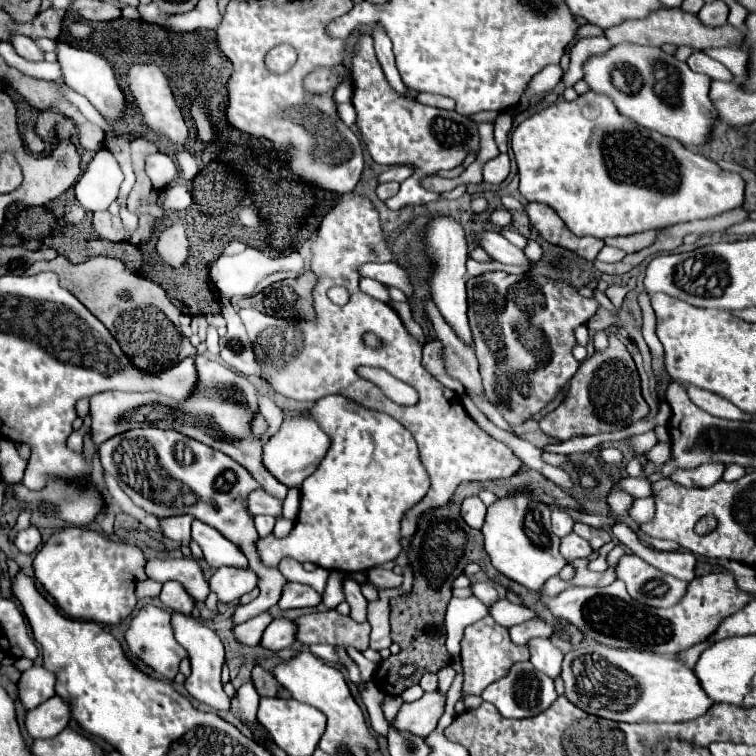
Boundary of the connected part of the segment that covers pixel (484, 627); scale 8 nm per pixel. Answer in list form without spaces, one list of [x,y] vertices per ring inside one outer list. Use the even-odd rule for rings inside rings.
[[[485,616],[483,620],[471,624],[465,628],[465,636],[461,640],[461,658],[463,658],[463,694],[481,694],[491,682],[499,680],[507,670],[521,660],[529,660],[527,646],[517,646],[507,636],[507,628],[501,628],[491,620],[491,616]]]

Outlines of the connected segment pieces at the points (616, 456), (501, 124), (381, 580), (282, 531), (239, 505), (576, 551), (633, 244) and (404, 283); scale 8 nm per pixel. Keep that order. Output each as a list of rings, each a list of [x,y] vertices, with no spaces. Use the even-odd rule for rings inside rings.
[[[601,448],[601,458],[603,458],[607,464],[611,464],[611,466],[619,468],[619,470],[621,470],[621,476],[623,476],[623,478],[627,478],[625,466],[621,464],[621,460],[623,460],[623,454],[621,454],[617,448]]]
[[[501,112],[495,120],[495,142],[501,152],[507,152],[507,134],[513,128],[513,114]]]
[[[373,568],[367,572],[367,578],[381,588],[395,588],[403,582],[403,575],[395,574],[393,570],[387,568]]]
[[[277,518],[277,524],[275,524],[275,528],[273,528],[273,534],[277,536],[277,538],[283,538],[283,536],[287,536],[289,532],[291,532],[291,528],[293,528],[293,520],[287,520],[287,518]]]
[[[141,428],[127,430],[109,438],[99,446],[101,466],[117,478],[123,492],[137,504],[139,508],[155,514],[157,518],[191,514],[197,520],[215,526],[223,536],[227,536],[233,544],[241,546],[249,558],[249,568],[259,574],[259,596],[237,608],[231,616],[233,626],[245,622],[253,614],[261,614],[277,604],[283,582],[287,582],[277,568],[265,568],[255,554],[257,530],[253,526],[253,514],[247,508],[247,496],[253,490],[259,490],[259,482],[251,476],[247,468],[237,464],[227,454],[205,446],[193,438],[187,438],[175,430],[159,430],[159,428]]]
[[[573,532],[567,538],[561,538],[561,554],[563,558],[567,558],[567,562],[573,562],[577,558],[589,558],[591,552],[591,546],[587,546],[587,542],[583,542],[583,538]]]
[[[649,230],[649,232],[641,232],[641,234],[633,234],[633,236],[621,236],[621,238],[607,238],[605,242],[609,246],[615,246],[615,248],[621,248],[625,250],[627,254],[631,252],[637,252],[637,250],[643,250],[647,246],[651,246],[657,238],[661,230]]]
[[[389,262],[389,264],[367,264],[361,266],[361,276],[369,276],[375,278],[387,286],[395,286],[399,290],[403,290],[403,294],[411,300],[413,298],[413,284],[407,276],[405,270],[401,270],[397,264]]]

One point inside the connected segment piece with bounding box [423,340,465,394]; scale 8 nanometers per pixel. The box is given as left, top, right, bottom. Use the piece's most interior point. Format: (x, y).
(433, 360)

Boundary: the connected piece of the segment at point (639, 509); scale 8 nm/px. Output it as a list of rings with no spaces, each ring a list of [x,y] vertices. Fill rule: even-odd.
[[[639,498],[639,500],[635,500],[631,510],[629,510],[629,516],[639,526],[651,522],[655,518],[655,500],[653,498]]]

